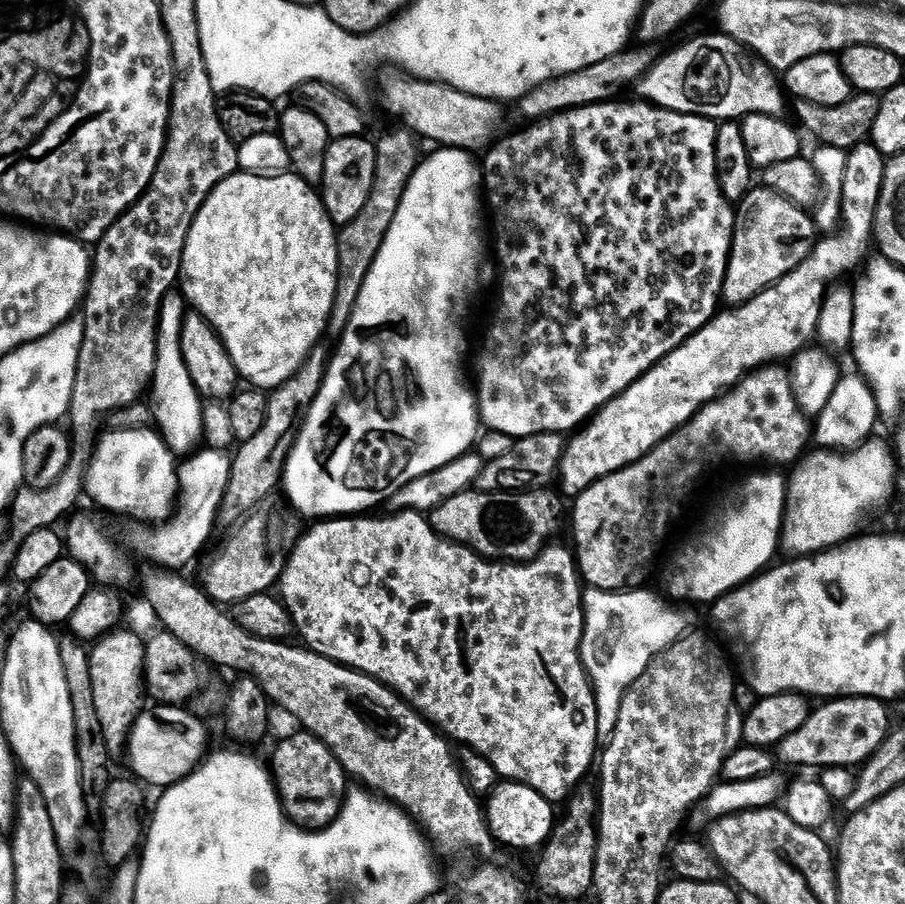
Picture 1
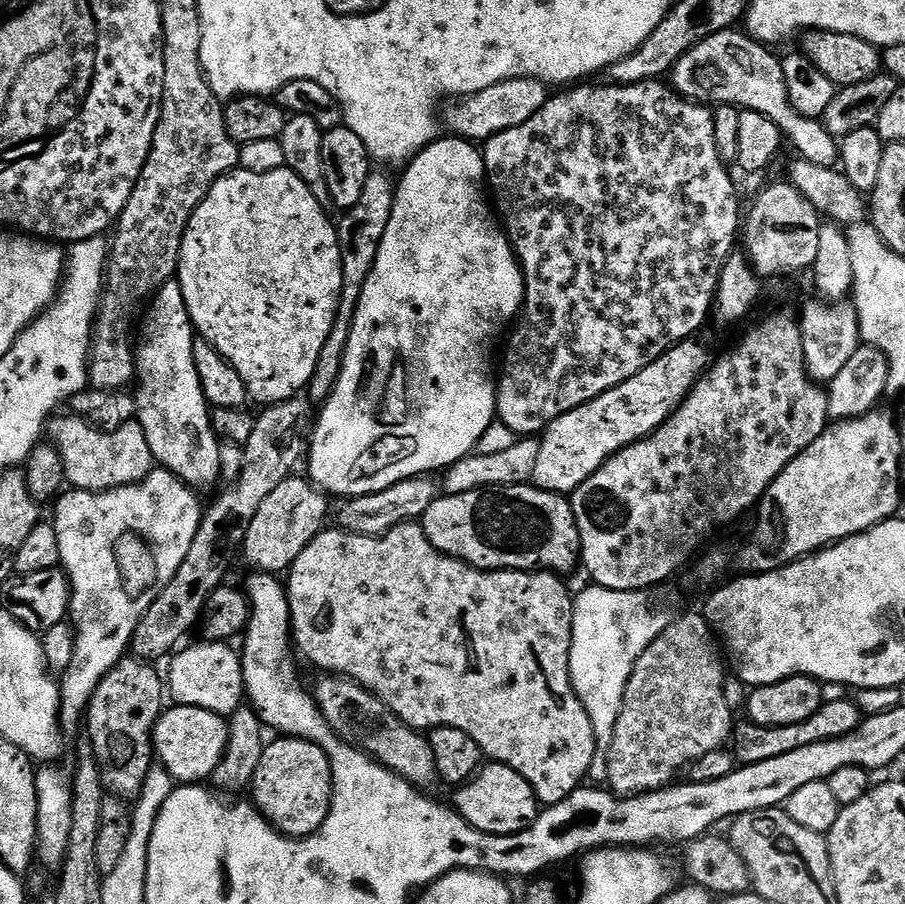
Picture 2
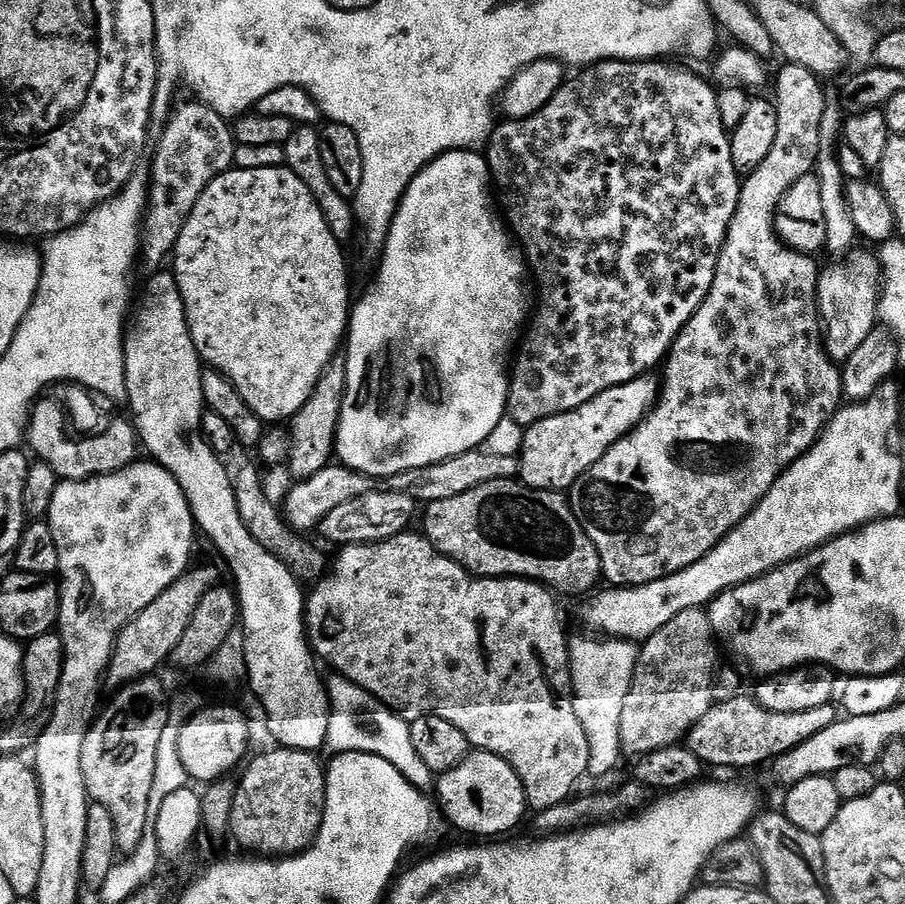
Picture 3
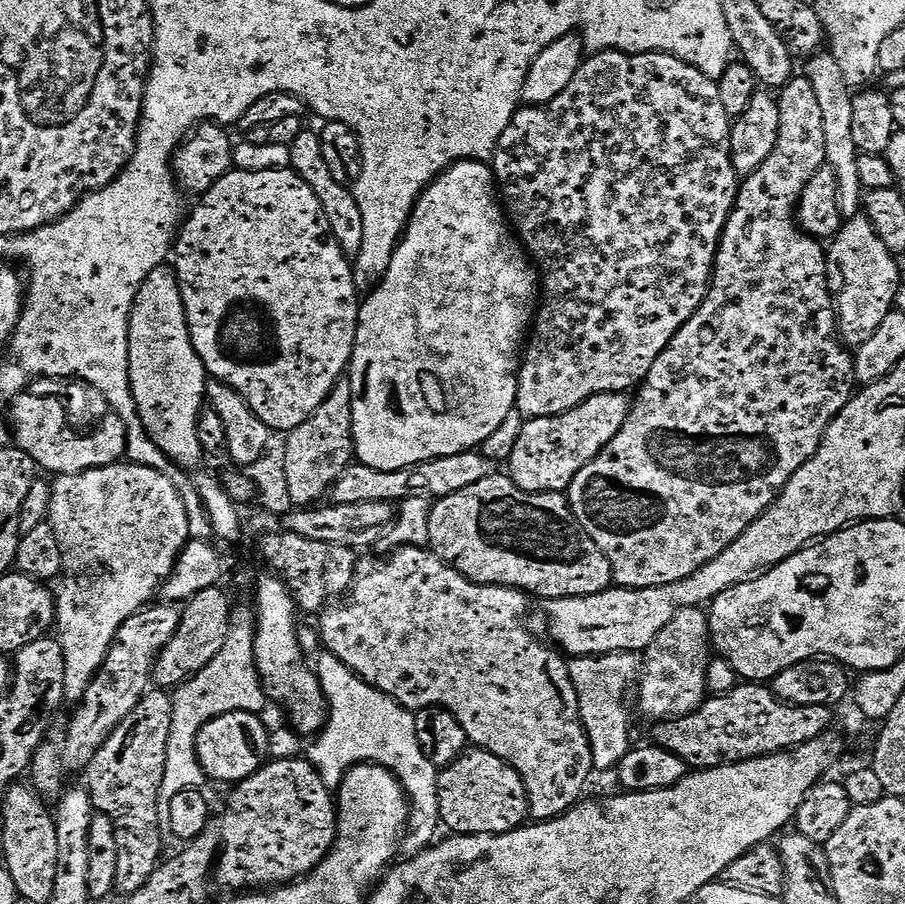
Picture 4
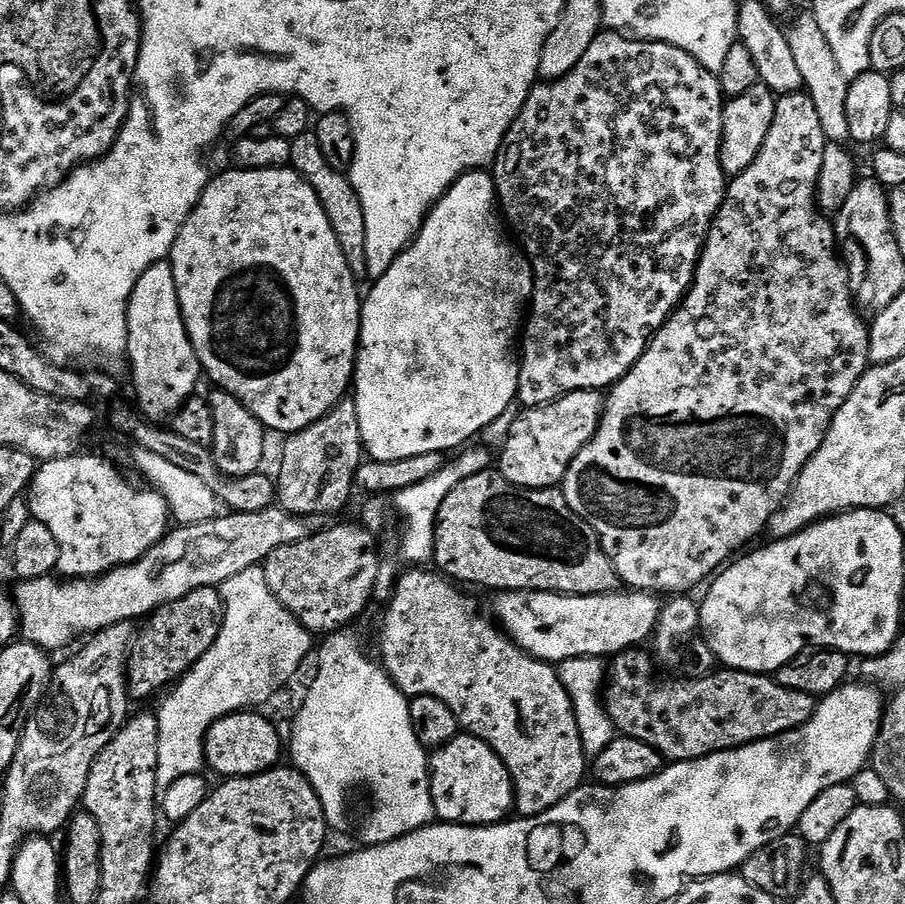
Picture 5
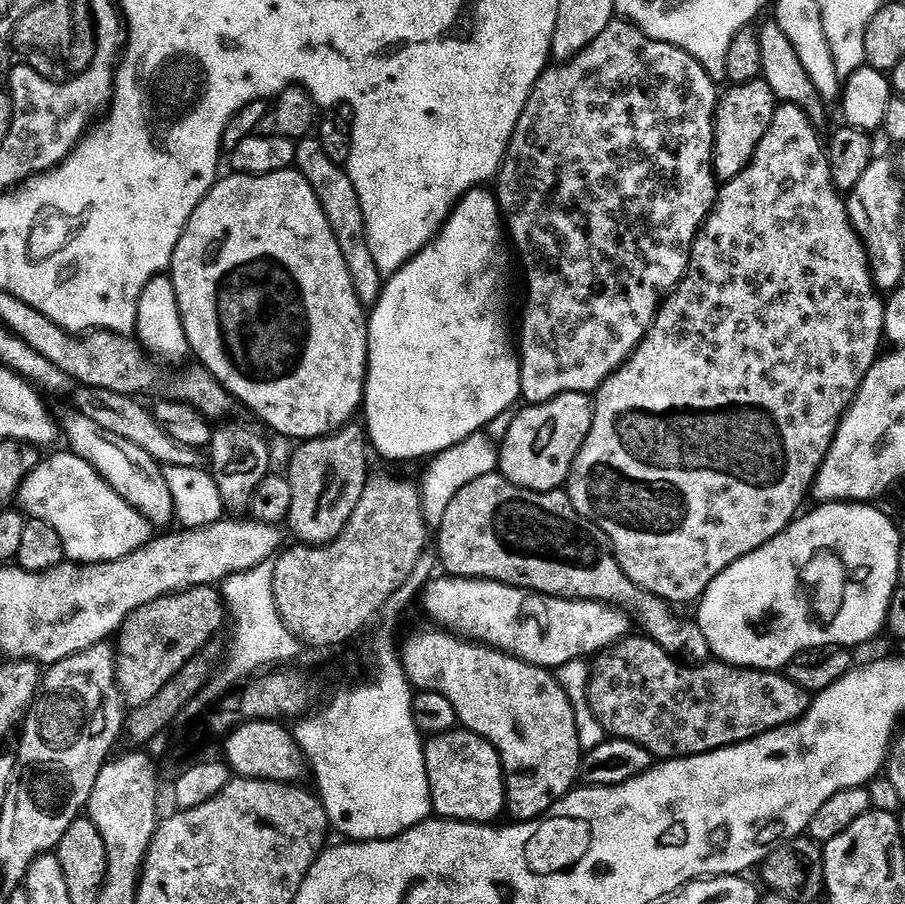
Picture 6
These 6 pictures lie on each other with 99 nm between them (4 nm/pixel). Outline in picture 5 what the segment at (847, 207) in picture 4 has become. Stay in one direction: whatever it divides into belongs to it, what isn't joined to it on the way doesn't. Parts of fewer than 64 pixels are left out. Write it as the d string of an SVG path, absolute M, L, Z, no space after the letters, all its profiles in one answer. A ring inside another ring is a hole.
M804 10L792 25L787 25L786 31L790 50L794 50L798 70L804 79L803 91L814 102L814 110L818 110L818 122L822 122L825 141L847 141L850 126L846 122L846 94L850 82L838 70L838 62L834 62L834 50L830 50L826 34L822 34L818 22L808 10Z

